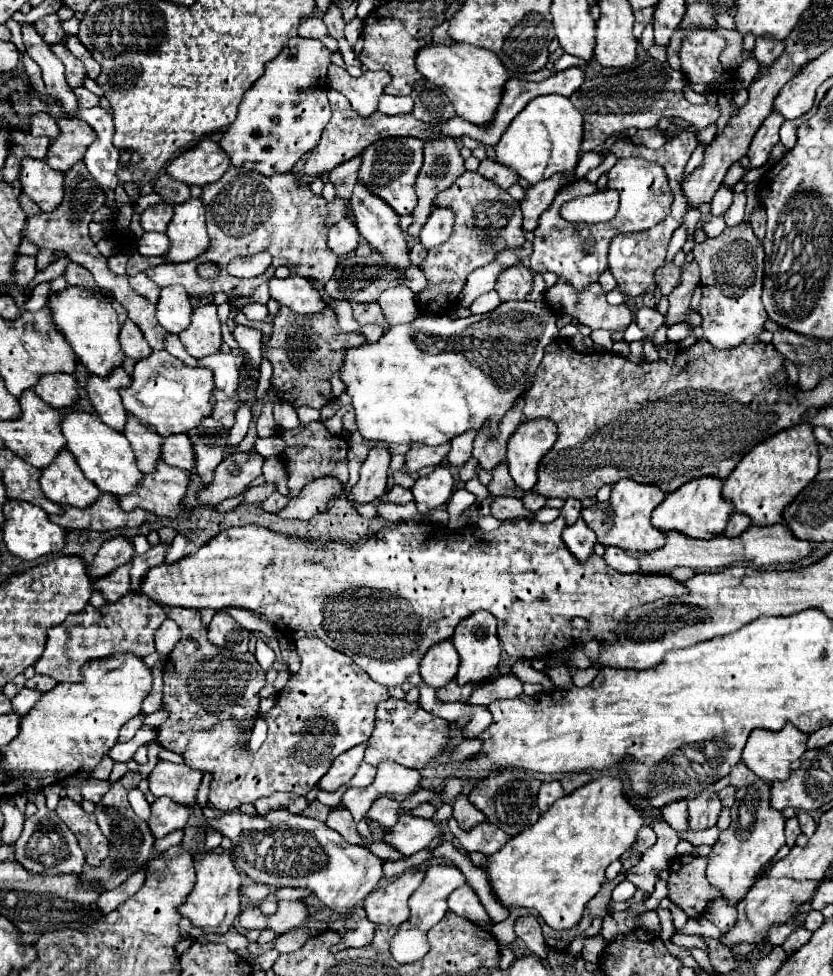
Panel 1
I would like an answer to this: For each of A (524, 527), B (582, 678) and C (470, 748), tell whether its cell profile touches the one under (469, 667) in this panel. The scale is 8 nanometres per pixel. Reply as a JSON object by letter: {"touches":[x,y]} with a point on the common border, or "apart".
{"A":{"touches":[494,619]},"B":"apart","C":"apart"}

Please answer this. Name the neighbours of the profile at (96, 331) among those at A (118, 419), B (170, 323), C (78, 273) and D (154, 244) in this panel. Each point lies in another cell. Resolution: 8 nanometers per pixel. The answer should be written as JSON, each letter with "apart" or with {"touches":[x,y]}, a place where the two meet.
{"A":{"touches":[106,374]},"B":"apart","C":{"touches":[82,286]},"D":"apart"}

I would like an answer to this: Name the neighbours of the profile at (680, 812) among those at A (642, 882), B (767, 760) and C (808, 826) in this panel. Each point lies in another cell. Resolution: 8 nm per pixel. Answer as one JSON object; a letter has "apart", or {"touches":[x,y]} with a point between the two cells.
{"A":{"touches":[668,824]},"B":"apart","C":"apart"}

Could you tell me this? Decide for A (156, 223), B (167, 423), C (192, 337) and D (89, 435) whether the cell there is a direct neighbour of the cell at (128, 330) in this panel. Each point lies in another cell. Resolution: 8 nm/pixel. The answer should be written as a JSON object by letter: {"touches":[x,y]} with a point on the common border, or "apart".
{"A":"apart","B":{"touches":[145,356]},"C":"apart","D":"apart"}

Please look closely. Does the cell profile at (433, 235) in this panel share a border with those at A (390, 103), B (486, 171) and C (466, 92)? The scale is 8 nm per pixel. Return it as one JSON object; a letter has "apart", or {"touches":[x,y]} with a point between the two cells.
{"A":"apart","B":"apart","C":"apart"}

